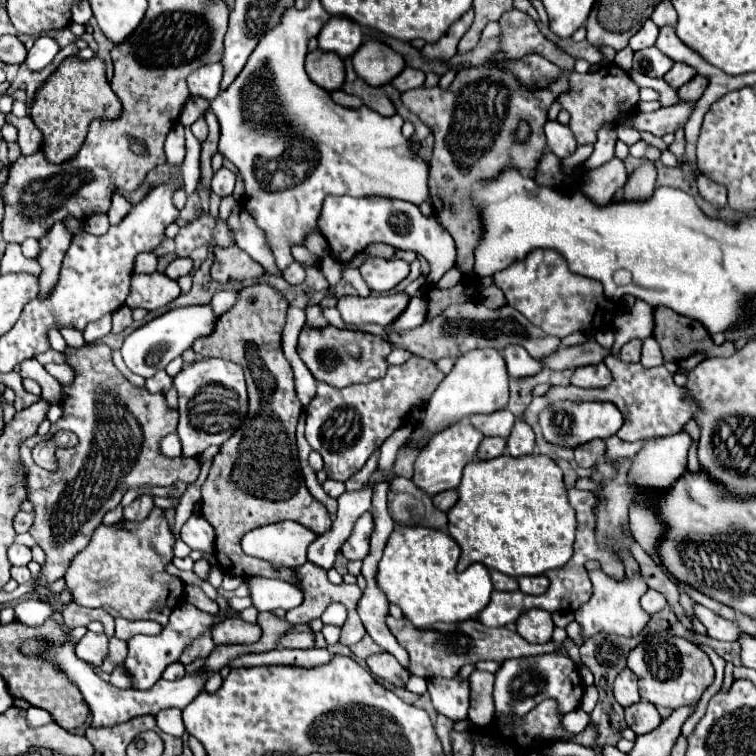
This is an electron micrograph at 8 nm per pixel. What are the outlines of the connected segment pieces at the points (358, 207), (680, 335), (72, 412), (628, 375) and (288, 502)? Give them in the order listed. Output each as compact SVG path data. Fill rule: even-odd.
M327 196L323 204L323 212L319 216L319 228L321 234L327 238L331 254L339 260L351 260L359 252L363 252L369 244L389 244L397 250L413 250L415 254L421 254L429 266L429 284L435 286L441 276L455 268L457 252L453 238L441 224L437 224L437 218L427 218L419 212L419 208L411 202L403 200L391 200L391 198L351 198L351 196Z
M659 306L655 308L655 340L659 342L665 360L679 362L697 352L705 352L707 356L731 356L735 354L735 346L725 342L715 346L709 332L701 328L695 320L675 314L673 310Z
M103 342L99 344L85 344L81 348L67 346L63 350L67 356L67 364L73 368L75 378L69 386L61 386L63 390L63 416L51 424L51 430L47 436L31 436L21 444L21 460L23 468L27 470L27 488L29 488L29 502L35 508L35 524L29 530L29 534L35 538L35 542L43 548L47 560L41 568L41 574L47 582L59 580L59 572L67 572L67 566L73 562L73 558L89 544L91 534L101 524L103 516L117 508L123 492L127 488L137 486L175 486L175 482L191 484L199 476L199 460L197 458L163 458L159 454L159 442L169 432L175 432L179 414L177 410L167 406L165 394L157 392L151 394L147 388L139 388L131 384L111 362L111 348ZM57 430L75 430L79 436L79 444L75 448L57 448L57 460L59 470L55 474L39 468L33 458L31 450L41 440L51 440Z
M607 356L605 366L611 370L611 376L613 376L609 386L593 388L593 390L583 390L583 388L575 388L575 386L555 386L555 388L551 388L549 394L545 394L545 398L549 402L557 402L557 400L613 402L621 410L623 420L625 420L621 430L617 432L617 436L623 442L649 440L649 438L657 438L657 436L673 436L687 424L687 420L691 420L693 412L697 410L697 406L687 400L683 388L675 386L673 376L667 372L665 366L657 366L657 368L649 370L649 368L643 368L641 364L625 364L617 356Z
M269 284L243 288L239 302L219 316L215 332L207 338L199 338L193 344L193 350L201 358L225 358L237 362L245 372L249 392L247 418L241 428L221 444L201 488L201 514L217 532L217 560L225 574L241 578L265 576L291 582L291 570L285 568L277 574L267 562L247 556L241 550L241 538L249 530L283 520L299 522L315 534L325 534L331 528L329 512L307 490L297 458L295 426L303 404L295 394L293 370L281 350L287 306L287 300Z

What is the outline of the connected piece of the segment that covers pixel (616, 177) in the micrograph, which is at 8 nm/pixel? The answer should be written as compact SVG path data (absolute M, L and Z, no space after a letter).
M613 158L607 164L593 168L589 172L583 172L581 176L581 188L585 196L599 206L607 204L625 182L627 182L627 172L619 158Z

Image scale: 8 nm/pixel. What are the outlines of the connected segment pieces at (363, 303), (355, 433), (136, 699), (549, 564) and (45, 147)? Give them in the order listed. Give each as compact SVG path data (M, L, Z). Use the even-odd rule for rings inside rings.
M395 292L389 296L343 296L337 304L341 318L349 324L373 322L379 326L387 326L395 322L407 308L409 296L405 292Z
M411 356L405 364L401 366L389 366L387 376L381 380L373 380L367 384L353 384L347 388L331 388L329 384L319 382L317 386L317 396L311 400L311 404L305 408L307 412L307 428L305 428L305 438L311 444L313 450L317 450L323 456L325 470L331 480L345 482L351 474L361 470L369 456L397 430L405 424L405 418L413 410L425 410L425 404L429 402L429 396L435 392L439 382L445 378L437 366L425 358Z
M77 627L73 630L69 630L69 636L67 636L67 642L63 646L57 646L57 644L47 644L47 642L41 642L41 640L29 640L23 644L23 652L27 656L41 656L41 658L47 658L51 660L53 664L59 664L63 668L63 672L71 678L71 682L81 690L85 702L89 704L91 708L91 716L93 716L93 726L99 728L99 726L115 726L115 724L121 724L121 722L129 722L137 716L145 716L145 714L155 714L163 708L169 708L169 706L177 706L177 708L185 708L187 704L193 701L193 696L197 696L203 688L205 688L205 682L209 678L209 672L193 672L191 674L185 674L181 680L175 680L175 682L169 682L169 680L157 680L157 684L149 690L135 690L135 688L127 688L127 690L121 690L121 688L115 688L107 682L103 682L93 670L91 666L77 658L75 654L75 646L73 646L73 638L82 638L87 632L86 627Z
M501 454L493 460L473 460L463 470L459 486L459 502L449 510L449 534L461 548L457 572L481 562L489 570L499 570L507 576L539 576L547 570L565 566L573 556L575 542L575 512L567 500L567 488L563 484L561 468L541 454L529 454L513 458Z
M97 56L91 60L63 60L37 92L37 100L31 110L31 120L43 132L41 152L51 164L63 164L77 156L85 142L89 124L95 118L115 120L117 116L121 116L121 100L111 90L105 78L105 64Z

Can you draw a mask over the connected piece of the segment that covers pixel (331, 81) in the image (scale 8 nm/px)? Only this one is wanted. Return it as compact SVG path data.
M321 50L309 52L305 70L307 70L309 78L327 92L339 90L345 82L343 60L333 52L321 52Z

